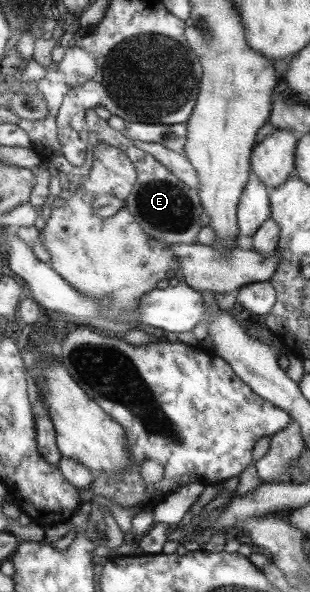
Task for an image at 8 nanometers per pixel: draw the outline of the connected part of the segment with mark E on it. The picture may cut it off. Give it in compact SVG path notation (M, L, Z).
M92 110L87 113L86 126L89 144L107 143L117 147L134 166L136 181L124 200L124 207L134 216L135 222L140 224L142 230L163 246L197 243L197 234L202 227L200 216L203 210L196 189L189 188L177 180L165 166L131 144L124 134L113 130Z

